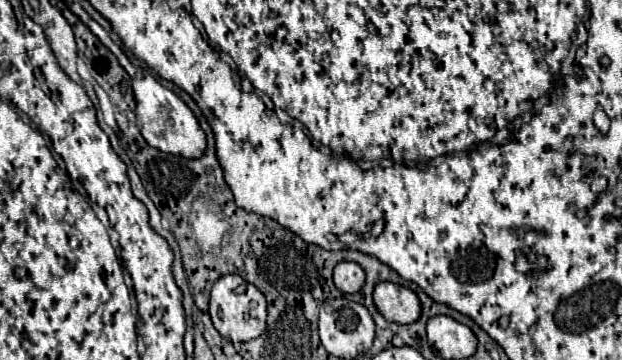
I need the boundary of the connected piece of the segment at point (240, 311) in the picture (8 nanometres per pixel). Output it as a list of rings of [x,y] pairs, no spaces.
[[[227,274],[221,276],[211,288],[209,316],[223,338],[229,338],[231,342],[247,342],[257,338],[265,330],[267,302],[265,296],[253,284],[245,282],[239,274]]]

